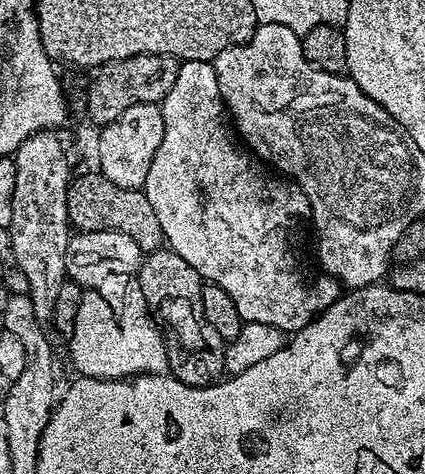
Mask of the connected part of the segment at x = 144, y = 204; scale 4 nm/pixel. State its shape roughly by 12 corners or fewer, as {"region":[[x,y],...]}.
{"region":[[100,171],[72,178],[70,226],[131,235],[145,255],[166,244],[144,191]]}

